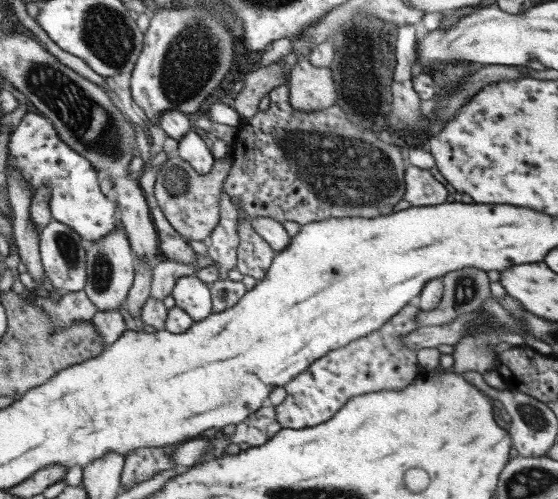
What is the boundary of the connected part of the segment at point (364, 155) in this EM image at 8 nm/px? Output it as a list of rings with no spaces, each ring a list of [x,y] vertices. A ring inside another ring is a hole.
[[[288,85],[276,87],[270,92],[270,105],[266,111],[258,111],[252,118],[241,118],[240,127],[230,146],[233,156],[230,176],[225,180],[225,191],[241,201],[244,223],[238,224],[240,246],[238,249],[238,270],[257,281],[264,280],[275,260],[276,252],[265,238],[256,231],[254,222],[258,217],[270,217],[281,223],[296,222],[306,226],[311,222],[332,217],[379,217],[394,213],[394,206],[404,198],[408,187],[407,169],[404,166],[402,150],[388,140],[381,130],[360,130],[348,116],[344,106],[338,102],[328,110],[303,112],[296,110],[291,102],[291,88]]]

